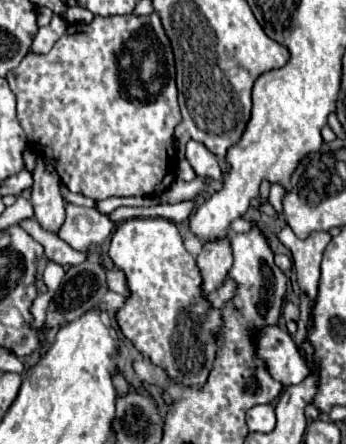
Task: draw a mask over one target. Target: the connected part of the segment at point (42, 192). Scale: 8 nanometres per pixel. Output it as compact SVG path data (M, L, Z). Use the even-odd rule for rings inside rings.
M38 157L38 165L34 171L34 185L32 185L32 207L34 217L42 229L50 233L58 233L62 221L66 219L66 203L60 195L60 177L54 171L54 163L46 157Z

